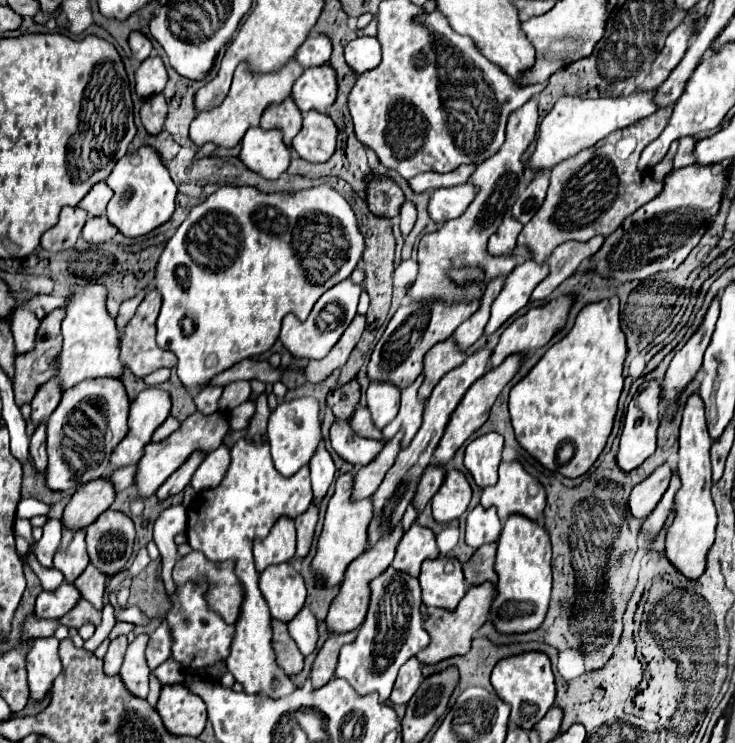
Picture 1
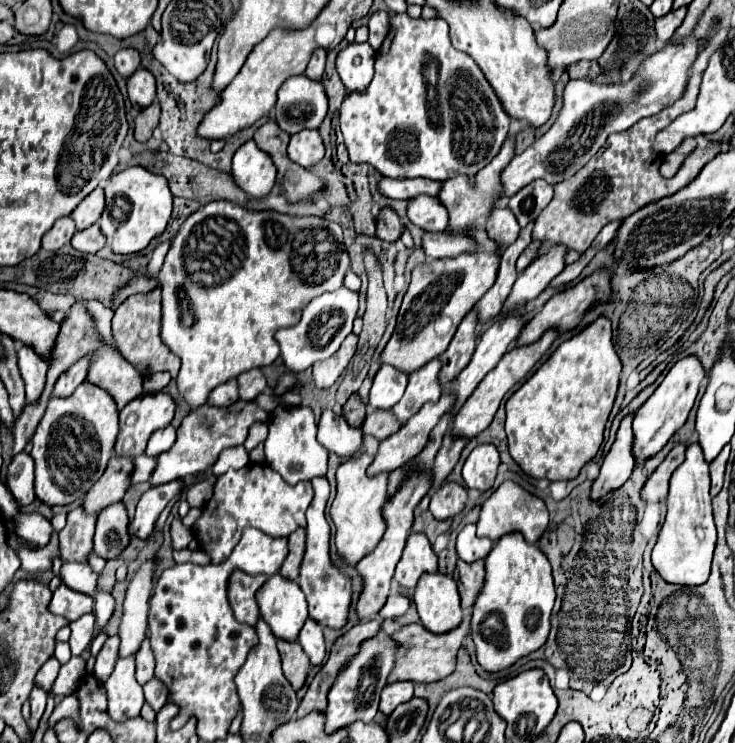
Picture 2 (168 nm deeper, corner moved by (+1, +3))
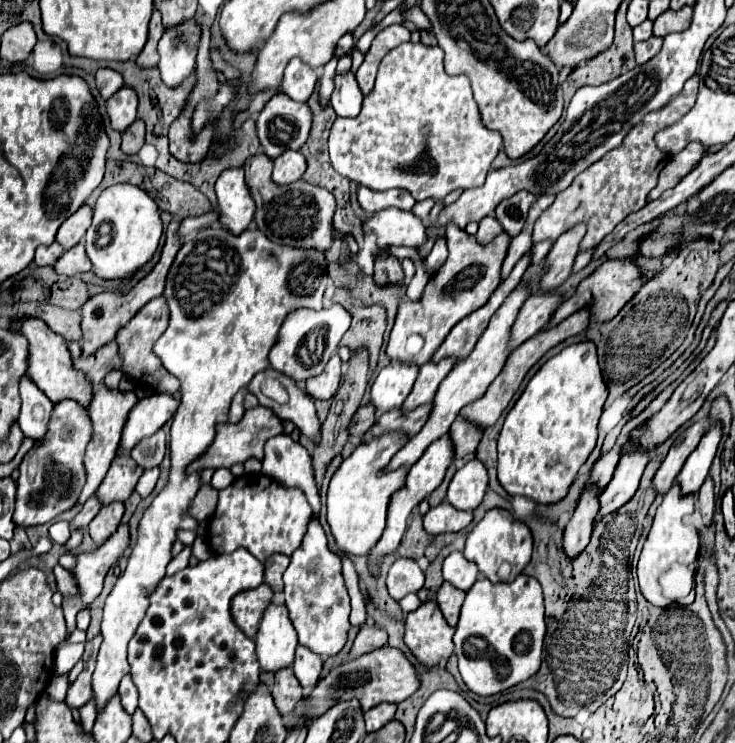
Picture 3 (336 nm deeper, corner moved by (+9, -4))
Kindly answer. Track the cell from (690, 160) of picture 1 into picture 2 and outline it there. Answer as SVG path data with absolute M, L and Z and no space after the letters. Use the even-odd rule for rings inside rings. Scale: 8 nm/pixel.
M693 74L687 82L687 90L683 92L683 98L679 102L673 102L665 110L661 110L655 116L639 120L631 130L611 134L599 150L579 172L573 174L573 178L557 182L555 184L555 196L553 202L547 204L547 208L535 218L533 224L533 240L539 242L553 242L553 244L565 244L579 254L583 254L599 230L613 220L623 220L635 210L643 208L649 202L655 202L659 198L665 198L669 194L675 194L679 188L683 188L691 178L699 174L705 162L715 158L719 154L719 142L708 142L705 148L696 148L687 160L679 166L679 172L673 178L663 178L659 174L659 156L653 152L653 140L655 134L669 126L675 116L691 110L697 100L701 84L701 74Z

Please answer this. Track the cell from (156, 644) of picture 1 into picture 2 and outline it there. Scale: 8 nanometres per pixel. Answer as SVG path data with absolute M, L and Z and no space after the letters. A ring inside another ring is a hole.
M145 638L137 652L137 680L139 680L139 684L145 684L147 680L151 680L153 670L155 670L155 654L151 654L151 646Z

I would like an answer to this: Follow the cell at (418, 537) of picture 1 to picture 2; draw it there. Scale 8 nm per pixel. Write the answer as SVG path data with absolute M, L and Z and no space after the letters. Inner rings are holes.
M411 532L403 556L397 564L395 580L403 588L415 588L423 572L435 572L435 570L437 570L437 554L433 552L429 538L423 532Z

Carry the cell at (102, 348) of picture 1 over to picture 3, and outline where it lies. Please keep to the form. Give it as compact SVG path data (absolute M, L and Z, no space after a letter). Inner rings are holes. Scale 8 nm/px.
M99 389L95 391L93 395L93 401L89 405L89 417L91 417L91 423L93 423L93 437L85 449L85 473L87 473L87 481L83 485L83 491L79 495L79 501L77 503L85 503L91 495L95 495L97 487L101 485L113 457L117 455L117 449L119 449L119 441L121 441L121 431L123 431L123 425L127 423L127 413L135 407L137 403L137 397L133 391L127 391L127 393L121 393L119 389Z

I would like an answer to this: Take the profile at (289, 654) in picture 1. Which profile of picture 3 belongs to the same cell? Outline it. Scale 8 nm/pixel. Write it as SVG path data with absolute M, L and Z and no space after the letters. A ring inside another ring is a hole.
M291 667L275 673L275 685L271 695L281 717L287 717L295 709L295 705L303 699L303 687L299 685Z

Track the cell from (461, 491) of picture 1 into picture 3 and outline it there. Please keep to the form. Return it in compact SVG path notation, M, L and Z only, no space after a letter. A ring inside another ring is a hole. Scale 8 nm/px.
M443 501L437 507L429 509L429 513L425 515L425 531L429 535L457 533L463 531L471 521L473 521L473 511L459 511L447 505L447 501Z

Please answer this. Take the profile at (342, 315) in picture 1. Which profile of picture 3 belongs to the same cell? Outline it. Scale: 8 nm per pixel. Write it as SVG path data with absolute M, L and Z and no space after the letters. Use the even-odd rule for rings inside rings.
M331 305L321 311L311 309L299 309L295 313L289 313L285 319L279 341L269 351L269 363L275 371L291 377L293 381L305 381L313 375L319 375L329 361L329 357L337 351L337 345L343 337L343 333L349 329L351 315L341 305Z

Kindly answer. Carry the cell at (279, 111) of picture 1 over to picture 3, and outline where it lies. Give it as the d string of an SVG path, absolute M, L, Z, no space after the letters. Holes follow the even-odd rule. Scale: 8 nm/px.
M259 153L251 157L245 165L247 189L251 189L251 197L257 205L255 223L257 229L263 231L271 241L297 249L315 249L327 253L333 243L333 215L335 215L335 199L333 195L317 185L295 181L291 185L275 185L271 179L273 161L267 155Z

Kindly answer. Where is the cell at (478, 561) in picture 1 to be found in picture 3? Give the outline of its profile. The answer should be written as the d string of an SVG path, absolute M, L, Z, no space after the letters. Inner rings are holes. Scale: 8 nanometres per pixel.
M445 583L445 585L437 591L437 595L435 595L435 601L437 601L441 613L443 613L443 617L447 619L447 623L449 623L451 627L455 627L457 621L459 621L459 611L461 611L463 599L465 599L465 593L459 591L459 589L455 589L455 587L449 585L449 583Z

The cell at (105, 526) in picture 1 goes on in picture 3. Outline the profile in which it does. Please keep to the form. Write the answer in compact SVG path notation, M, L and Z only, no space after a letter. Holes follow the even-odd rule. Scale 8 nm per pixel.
M109 503L103 505L101 511L95 515L95 519L89 523L89 535L97 545L103 545L109 535L113 535L121 523L121 517L125 513L123 503Z

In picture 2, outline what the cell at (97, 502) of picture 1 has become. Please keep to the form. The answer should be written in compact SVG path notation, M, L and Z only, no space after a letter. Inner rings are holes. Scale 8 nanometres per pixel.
M113 456L105 474L95 482L83 500L83 510L87 514L99 514L109 504L121 502L125 490L129 488L129 474L133 470L131 458Z

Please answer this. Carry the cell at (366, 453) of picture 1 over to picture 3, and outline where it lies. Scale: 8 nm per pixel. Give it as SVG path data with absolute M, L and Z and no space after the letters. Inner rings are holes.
M269 367L269 369L265 369L263 373L259 373L259 375L255 375L255 377L251 379L249 391L259 399L259 405L273 409L273 413L275 413L279 419L291 421L293 425L297 425L299 431L301 431L305 437L313 439L315 443L319 441L319 437L321 437L321 423L319 423L319 419L317 419L313 399L311 399L307 393L303 393L303 391L295 385L293 379L289 379L289 377L285 377L283 373L279 373L279 371L275 371L275 369ZM267 377L279 379L281 385L287 389L289 401L287 401L285 405L279 405L277 401L265 397L265 395L259 391L261 381L265 381Z

